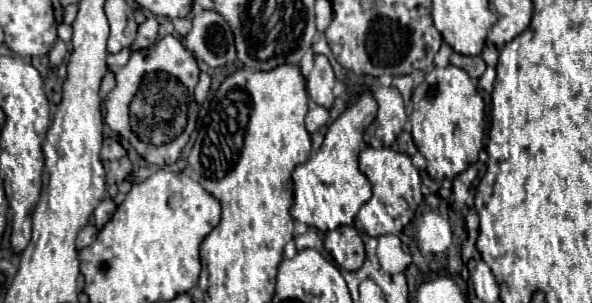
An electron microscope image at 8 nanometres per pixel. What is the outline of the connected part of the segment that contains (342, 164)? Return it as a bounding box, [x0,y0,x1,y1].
[292,91,378,231]

